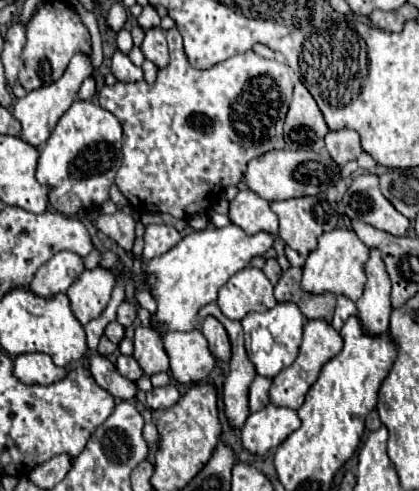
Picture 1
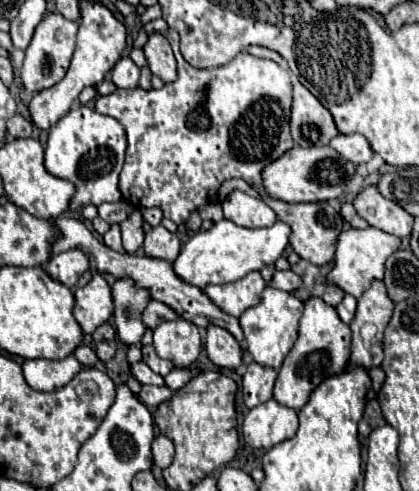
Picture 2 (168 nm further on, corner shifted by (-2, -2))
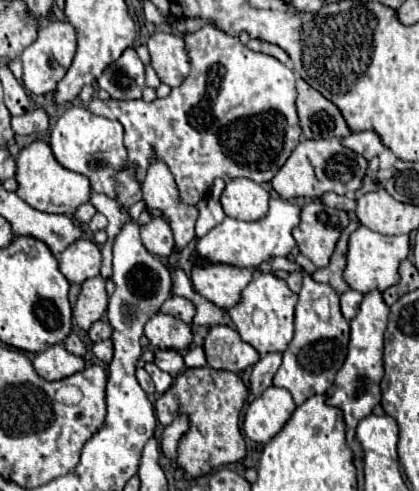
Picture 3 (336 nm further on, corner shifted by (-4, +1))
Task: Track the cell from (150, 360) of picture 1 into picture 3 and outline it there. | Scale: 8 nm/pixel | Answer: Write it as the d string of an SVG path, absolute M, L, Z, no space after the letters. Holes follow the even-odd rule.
M155 350L155 364L169 372L171 376L177 376L185 370L185 362L183 362L183 356L181 352L177 350Z

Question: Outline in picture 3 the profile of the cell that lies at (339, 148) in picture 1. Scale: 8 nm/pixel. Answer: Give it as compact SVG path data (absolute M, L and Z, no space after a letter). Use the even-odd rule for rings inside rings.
M373 130L353 132L351 136L343 138L341 142L343 142L343 146L347 146L347 148L351 148L353 152L357 152L357 154L365 156L367 160L371 160L371 158L379 156L379 154L385 150L385 144L381 142L379 134L377 134L377 132L373 132Z

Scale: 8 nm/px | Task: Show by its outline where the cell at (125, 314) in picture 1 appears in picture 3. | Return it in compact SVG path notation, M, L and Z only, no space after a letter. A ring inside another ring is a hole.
M171 296L163 306L161 306L161 312L165 314L171 314L179 320L185 320L187 324L193 322L193 316L195 316L195 308L193 308L193 302L191 300L185 300L181 296Z

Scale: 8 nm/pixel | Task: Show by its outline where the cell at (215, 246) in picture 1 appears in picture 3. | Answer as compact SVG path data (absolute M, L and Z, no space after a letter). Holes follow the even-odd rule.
M271 198L269 212L255 222L241 222L235 218L225 218L219 226L215 226L209 234L195 242L195 252L191 262L223 262L239 268L255 268L263 260L275 256L287 256L295 248L295 240L291 236L293 228L301 222L301 206L291 200Z

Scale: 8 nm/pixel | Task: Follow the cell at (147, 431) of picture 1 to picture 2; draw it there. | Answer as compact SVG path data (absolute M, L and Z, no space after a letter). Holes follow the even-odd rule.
M157 435L153 439L153 461L161 469L165 469L173 459L173 441L165 435Z

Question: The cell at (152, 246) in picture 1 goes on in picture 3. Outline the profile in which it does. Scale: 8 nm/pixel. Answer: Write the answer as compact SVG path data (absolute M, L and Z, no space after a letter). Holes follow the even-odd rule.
M151 218L149 224L141 226L141 242L155 256L169 256L173 252L173 234L171 234L169 224L163 218Z

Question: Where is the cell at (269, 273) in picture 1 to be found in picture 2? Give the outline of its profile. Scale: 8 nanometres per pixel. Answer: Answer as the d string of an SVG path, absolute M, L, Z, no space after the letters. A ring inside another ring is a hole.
M275 271L269 285L275 289L281 289L281 291L293 291L301 285L301 279L293 271Z

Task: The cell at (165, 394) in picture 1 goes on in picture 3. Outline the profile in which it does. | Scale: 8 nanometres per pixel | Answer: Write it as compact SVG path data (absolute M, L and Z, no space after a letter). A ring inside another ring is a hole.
M137 368L137 372L135 372L135 378L137 378L137 382L139 382L139 386L149 394L149 396L153 396L155 394L155 386L153 386L153 382L149 380L149 374L143 370L143 368Z

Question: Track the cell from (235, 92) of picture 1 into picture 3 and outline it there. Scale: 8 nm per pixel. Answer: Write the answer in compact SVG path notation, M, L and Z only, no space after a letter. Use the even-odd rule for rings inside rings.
M203 26L193 34L185 34L185 42L193 68L189 78L179 88L173 88L167 98L157 98L153 102L93 98L87 104L87 110L123 124L123 142L129 160L137 164L139 182L143 182L145 170L151 164L153 154L157 154L175 176L181 200L185 204L197 204L203 200L211 192L215 178L223 178L225 182L233 178L249 178L257 184L269 182L301 140L299 116L295 110L297 90L293 70L273 56L249 50L239 42L237 36L229 36L215 26Z

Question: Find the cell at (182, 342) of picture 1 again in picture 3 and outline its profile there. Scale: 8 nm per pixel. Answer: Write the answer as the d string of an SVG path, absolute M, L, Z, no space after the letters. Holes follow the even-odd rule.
M157 312L147 320L143 334L155 348L185 350L191 344L191 326L163 312Z

